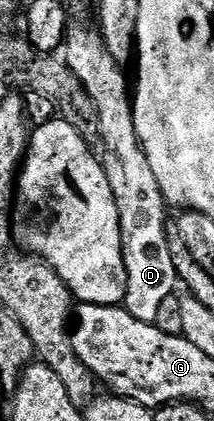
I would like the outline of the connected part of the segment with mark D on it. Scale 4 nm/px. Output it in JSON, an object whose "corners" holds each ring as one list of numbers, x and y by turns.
{"corners":[[73,19,69,23,62,52,69,70,78,74,78,82,86,86,86,94,90,94,94,102,94,110,98,110,99,147,104,148,102,163,106,182,110,182,110,190,114,194,118,222,121,223,122,258,126,266,126,294,122,306,134,314,134,318,154,322,161,303,177,291,178,281,168,241,170,208,158,186,158,178,154,178,150,158,146,158,146,150,140,144,138,130,134,126,130,80,128,84,122,64,111,56,99,27,92,25,91,28,84,20]]}

